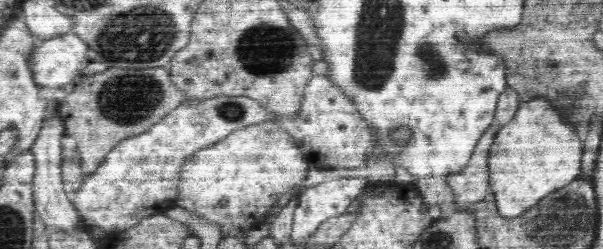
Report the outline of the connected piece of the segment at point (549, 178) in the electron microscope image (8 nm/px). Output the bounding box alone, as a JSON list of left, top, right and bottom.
[489,98,583,218]

